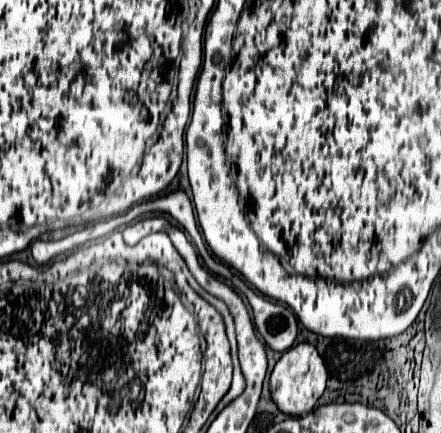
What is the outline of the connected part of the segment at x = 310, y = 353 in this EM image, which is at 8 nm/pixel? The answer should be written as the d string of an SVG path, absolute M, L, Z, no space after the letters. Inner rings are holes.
M297 344L293 348L289 348L281 360L275 364L271 376L269 376L269 390L271 390L271 398L277 404L277 408L283 414L289 416L301 416L307 414L317 400L321 398L323 390L325 390L325 382L327 382L327 368L319 356L319 352L315 350L313 344Z

